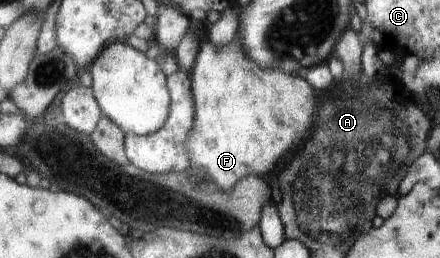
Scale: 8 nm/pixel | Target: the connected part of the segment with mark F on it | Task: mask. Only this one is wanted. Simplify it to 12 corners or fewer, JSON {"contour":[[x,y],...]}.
{"contour":[[198,50],[189,170],[230,192],[301,142],[303,73]]}

